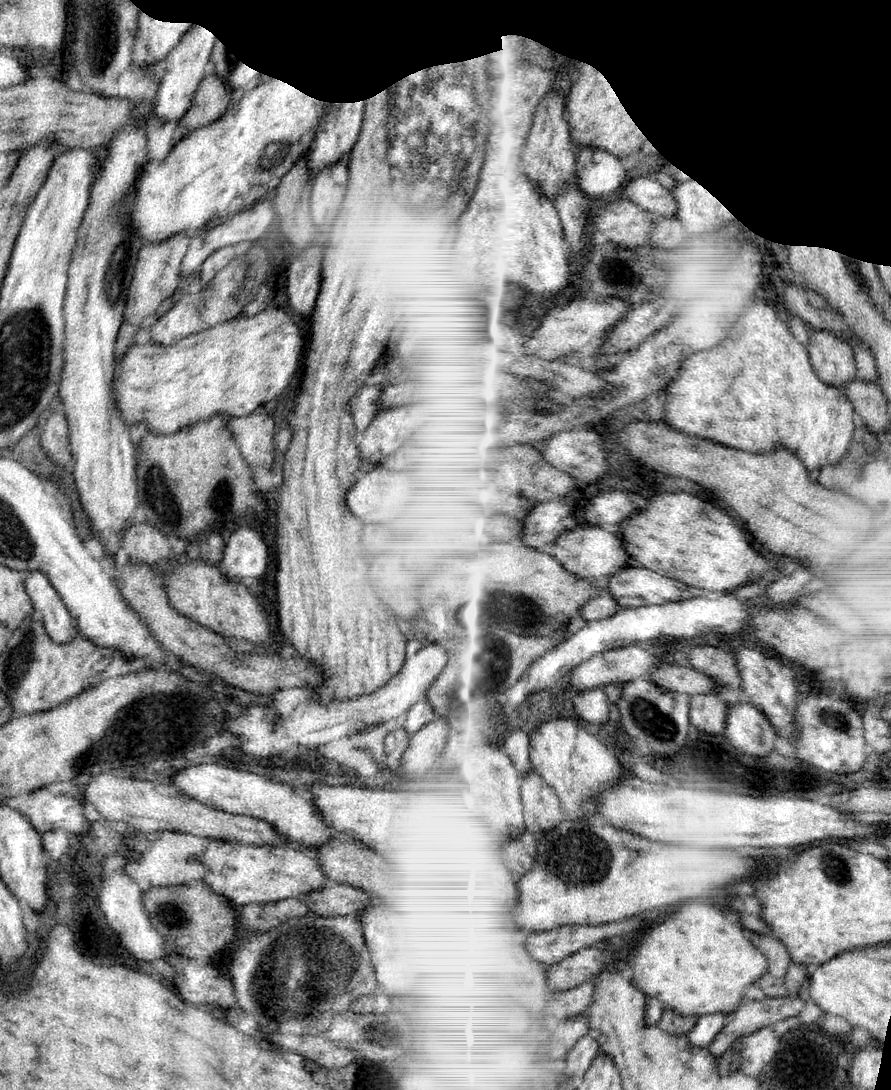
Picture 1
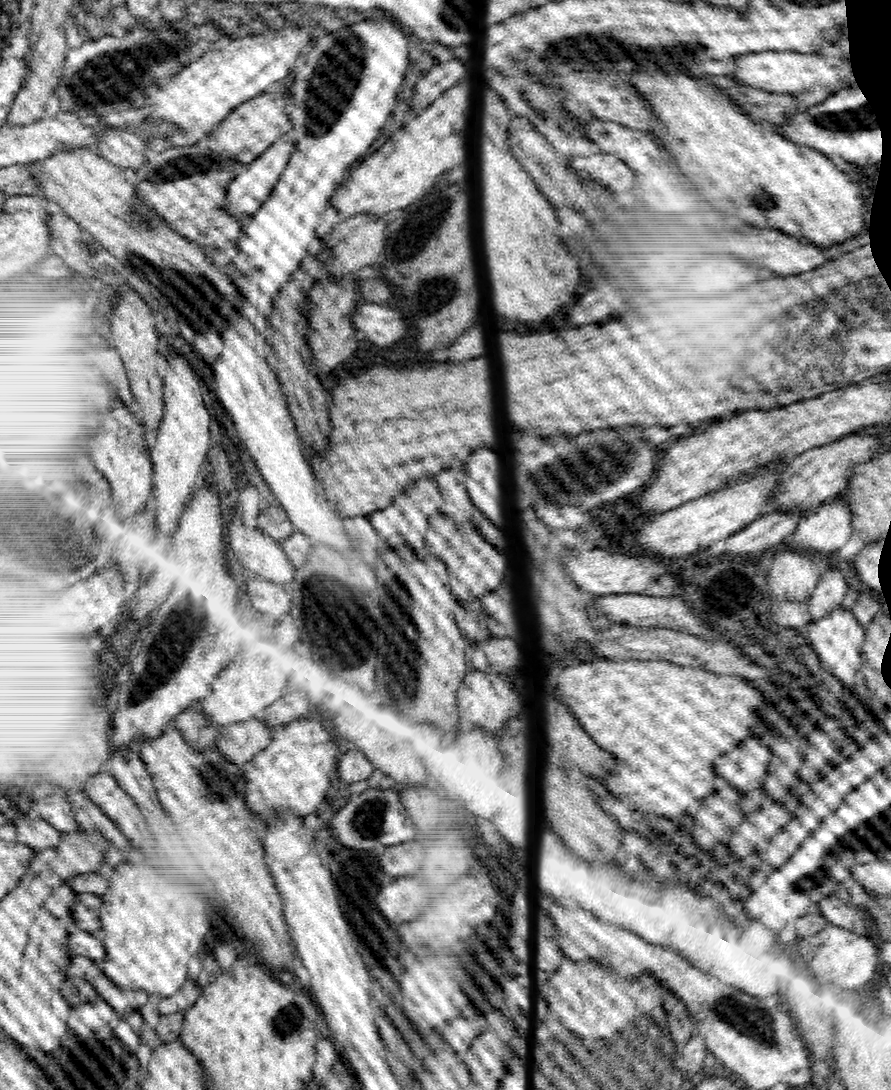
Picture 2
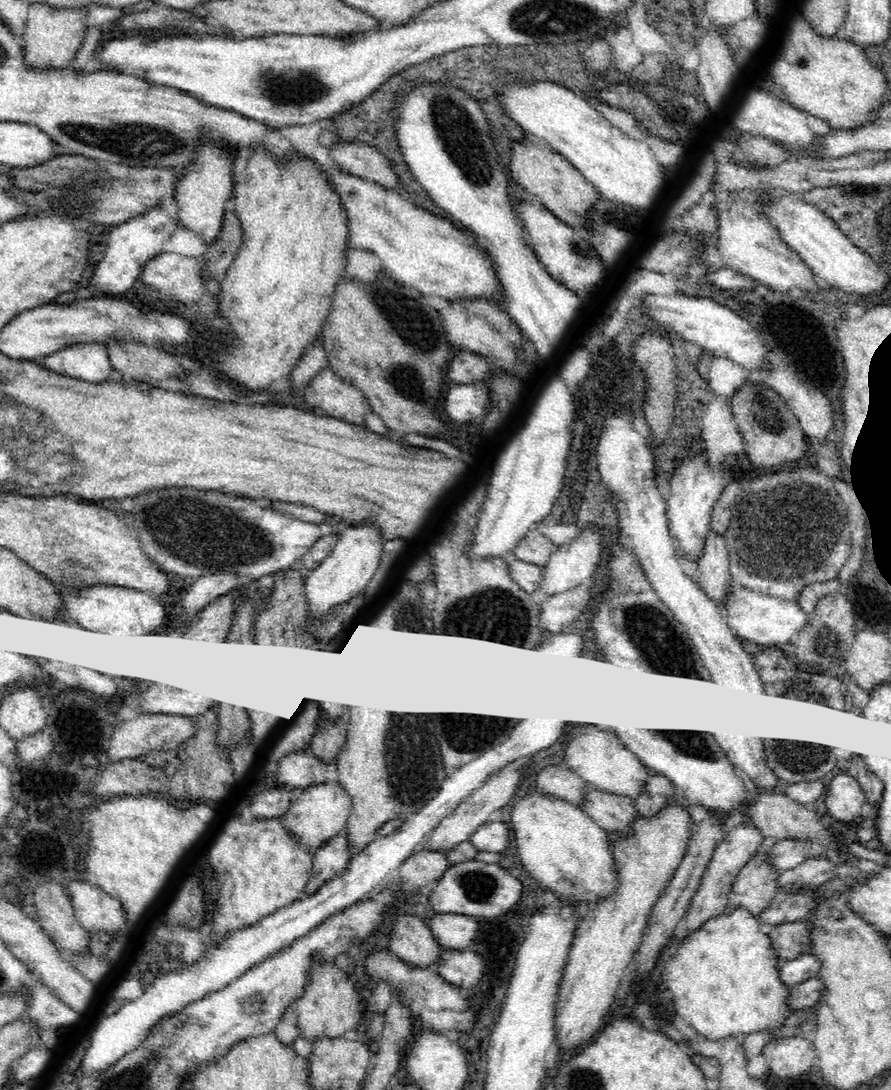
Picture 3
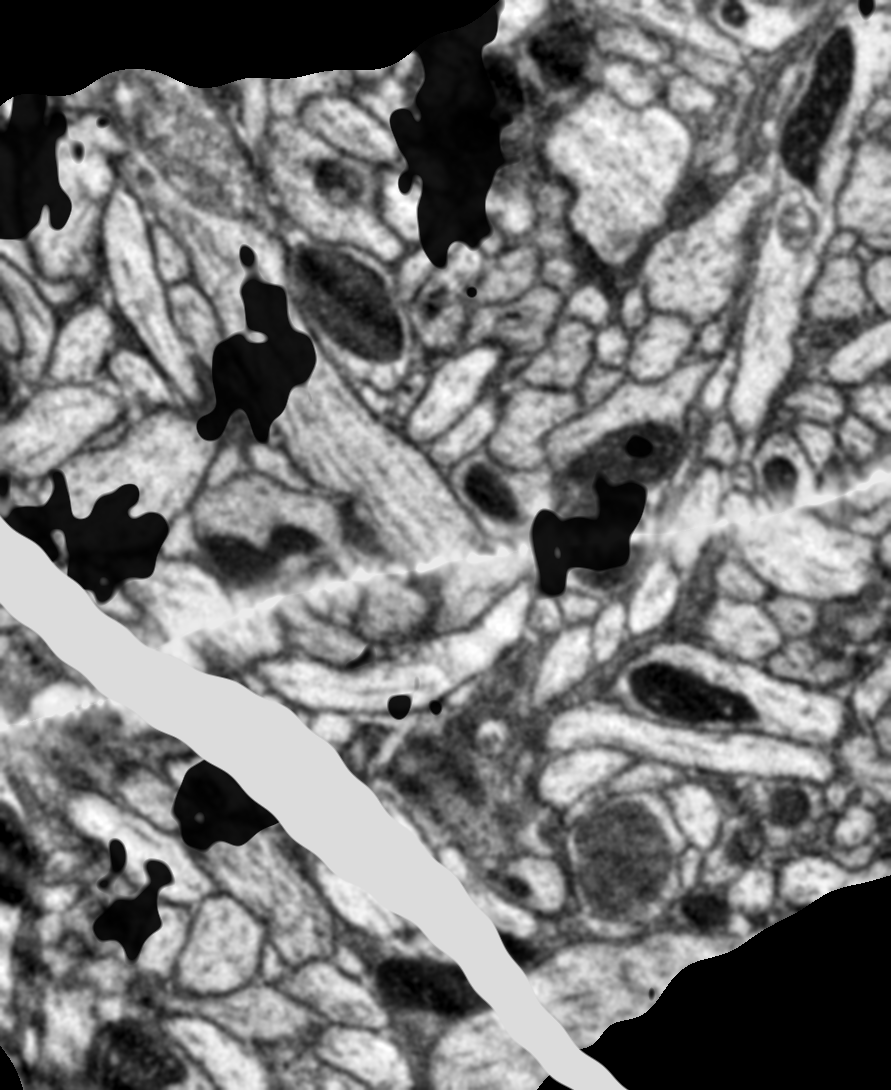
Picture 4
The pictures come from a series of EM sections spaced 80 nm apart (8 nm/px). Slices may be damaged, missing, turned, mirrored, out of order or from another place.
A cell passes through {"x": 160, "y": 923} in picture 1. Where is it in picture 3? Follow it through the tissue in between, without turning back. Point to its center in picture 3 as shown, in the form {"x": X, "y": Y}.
{"x": 771, "y": 438}

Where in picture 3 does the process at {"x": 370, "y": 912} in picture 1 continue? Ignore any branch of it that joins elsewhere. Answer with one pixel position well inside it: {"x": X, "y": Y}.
{"x": 765, "y": 620}

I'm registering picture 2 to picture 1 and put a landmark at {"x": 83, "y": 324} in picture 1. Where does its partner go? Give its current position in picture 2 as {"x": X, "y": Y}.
{"x": 506, "y": 41}

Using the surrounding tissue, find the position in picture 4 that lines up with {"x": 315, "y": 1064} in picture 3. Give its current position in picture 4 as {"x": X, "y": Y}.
{"x": 870, "y": 259}

